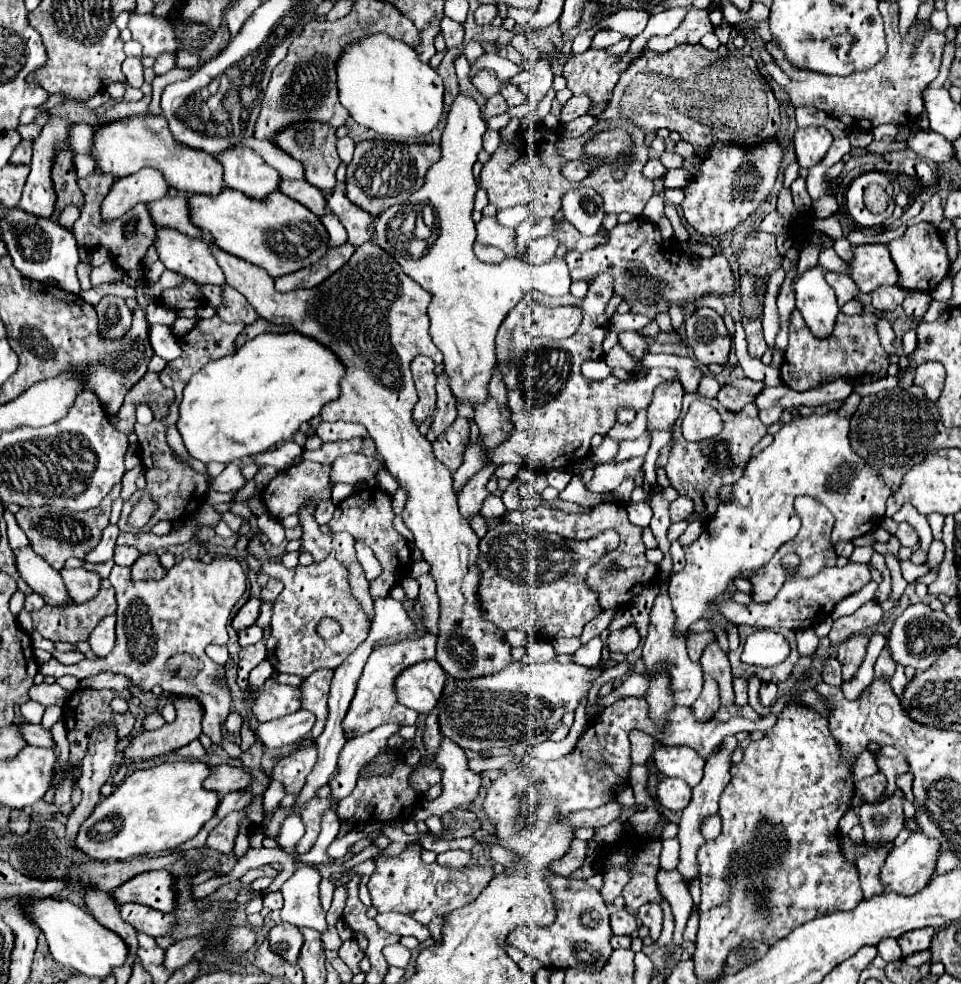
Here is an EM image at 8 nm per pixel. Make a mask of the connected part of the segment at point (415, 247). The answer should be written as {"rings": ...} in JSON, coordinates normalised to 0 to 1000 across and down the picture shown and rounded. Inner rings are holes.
{"rings":[[[477,97],[460,133],[460,160],[445,172],[439,192],[429,196],[425,204],[408,208],[408,212],[389,225],[393,251],[404,255],[425,282],[450,298],[450,308],[445,312],[450,347],[462,359],[462,375],[468,383],[470,399],[477,408],[489,412],[506,405],[506,391],[516,371],[514,342],[529,316],[552,294],[566,300],[591,300],[595,288],[591,269],[578,260],[563,270],[541,263],[524,263],[518,269],[506,269],[495,263],[491,255],[495,243],[491,212],[497,186],[491,178],[491,168],[502,153],[504,133],[506,123],[499,117],[495,101]],[[435,221],[439,221],[445,235],[441,243],[435,243],[437,235],[427,225]]]}

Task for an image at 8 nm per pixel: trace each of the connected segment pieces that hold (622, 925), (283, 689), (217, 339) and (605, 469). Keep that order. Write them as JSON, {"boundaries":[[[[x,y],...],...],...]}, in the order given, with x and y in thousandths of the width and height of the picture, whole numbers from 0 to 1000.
{"boundaries":[[[[653,924],[637,928],[635,930],[635,940],[637,940],[639,950],[658,950],[664,944],[664,936],[662,936],[660,928],[656,928]]],[[[279,690],[271,700],[266,700],[264,727],[268,733],[281,733],[308,725],[312,721],[312,698],[291,696]]],[[[223,320],[221,324],[212,324],[212,326],[206,326],[204,332],[191,340],[187,345],[187,355],[189,355],[189,361],[187,365],[179,367],[173,371],[171,377],[166,377],[166,387],[173,391],[173,393],[179,393],[183,397],[183,405],[187,408],[189,405],[189,395],[191,391],[198,387],[198,383],[208,377],[214,369],[223,367],[223,365],[229,365],[229,363],[235,363],[235,361],[241,361],[246,359],[246,342],[252,338],[254,330],[252,328],[233,328],[227,320]]],[[[658,464],[653,468],[637,468],[637,471],[624,471],[618,477],[616,489],[610,493],[614,499],[620,501],[633,501],[639,499],[649,487],[660,487],[662,483],[668,481],[668,464]]]]}

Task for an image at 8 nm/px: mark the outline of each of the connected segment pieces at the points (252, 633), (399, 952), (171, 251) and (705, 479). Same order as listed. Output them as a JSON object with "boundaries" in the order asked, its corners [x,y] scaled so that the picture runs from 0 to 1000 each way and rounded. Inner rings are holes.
{"boundaries":[[[[262,635],[262,637],[258,637],[258,639],[252,639],[250,643],[250,655],[252,658],[256,658],[256,655],[262,655],[262,653],[268,653],[271,649],[273,649],[273,637],[268,637],[268,635]]],[[[412,958],[412,960],[404,960],[400,964],[400,973],[404,977],[404,981],[410,981],[410,983],[422,983],[427,979],[427,964],[422,964],[418,958]]],[[[164,231],[160,249],[173,273],[183,275],[210,290],[216,288],[231,292],[235,288],[233,277],[225,267],[225,263],[221,261],[212,243],[198,243],[181,233]],[[219,286],[231,286],[231,288],[219,288]]],[[[714,399],[711,402],[710,417],[701,436],[699,436],[699,456],[697,456],[697,464],[695,464],[695,473],[693,473],[693,483],[697,487],[697,493],[712,505],[720,505],[722,517],[724,521],[720,523],[720,529],[716,532],[716,538],[708,544],[708,554],[716,554],[722,552],[728,546],[730,534],[735,532],[737,525],[741,525],[749,513],[749,497],[753,493],[762,493],[766,491],[774,477],[776,471],[780,466],[780,458],[783,454],[797,442],[797,434],[793,432],[793,428],[789,426],[789,414],[785,410],[774,412],[774,416],[770,420],[758,420],[745,404],[734,404],[727,402],[728,405],[735,408],[751,422],[753,428],[753,436],[749,442],[741,444],[741,446],[733,446],[726,450],[718,450],[714,448],[710,442],[709,432],[710,427],[714,422],[721,409],[721,399]]]]}

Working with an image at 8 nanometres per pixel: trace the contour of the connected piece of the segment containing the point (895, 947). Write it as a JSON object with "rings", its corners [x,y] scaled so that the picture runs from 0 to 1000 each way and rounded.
{"rings":[[[924,952],[924,956],[916,956],[916,960],[914,960],[914,971],[916,971],[920,977],[939,975],[934,956],[928,956],[928,952]]]}

